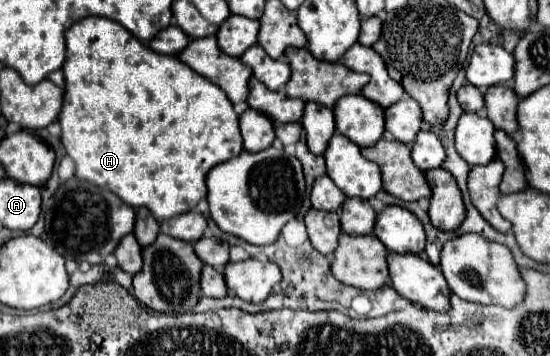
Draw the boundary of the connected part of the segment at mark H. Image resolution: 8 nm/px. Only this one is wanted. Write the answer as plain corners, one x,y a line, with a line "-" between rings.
86,17
86,19
74,23
66,31
66,61
62,65
62,71
64,71
66,87
64,87
64,103
62,103
58,123
62,125
62,135
60,135
62,145
64,145
66,153
72,157
72,161
76,163
74,175
82,181
90,181
98,187
110,189
114,195
118,195
122,201
126,201
126,205
130,205
134,209
148,207
150,213
154,213
154,217
158,221
164,221
164,219
170,219
174,215
192,211
196,207
196,203
206,197
206,183
204,183
206,173
214,165
218,165
222,161
228,161
228,159
236,157
242,151
242,135
240,135
240,129
238,129
238,115
234,113
232,103
226,97
226,93
218,85
210,83
206,77
194,73
188,65
178,61
174,55
164,55
162,57
162,55
154,53
150,47
146,47
138,39
134,39
116,21
110,21
106,17

